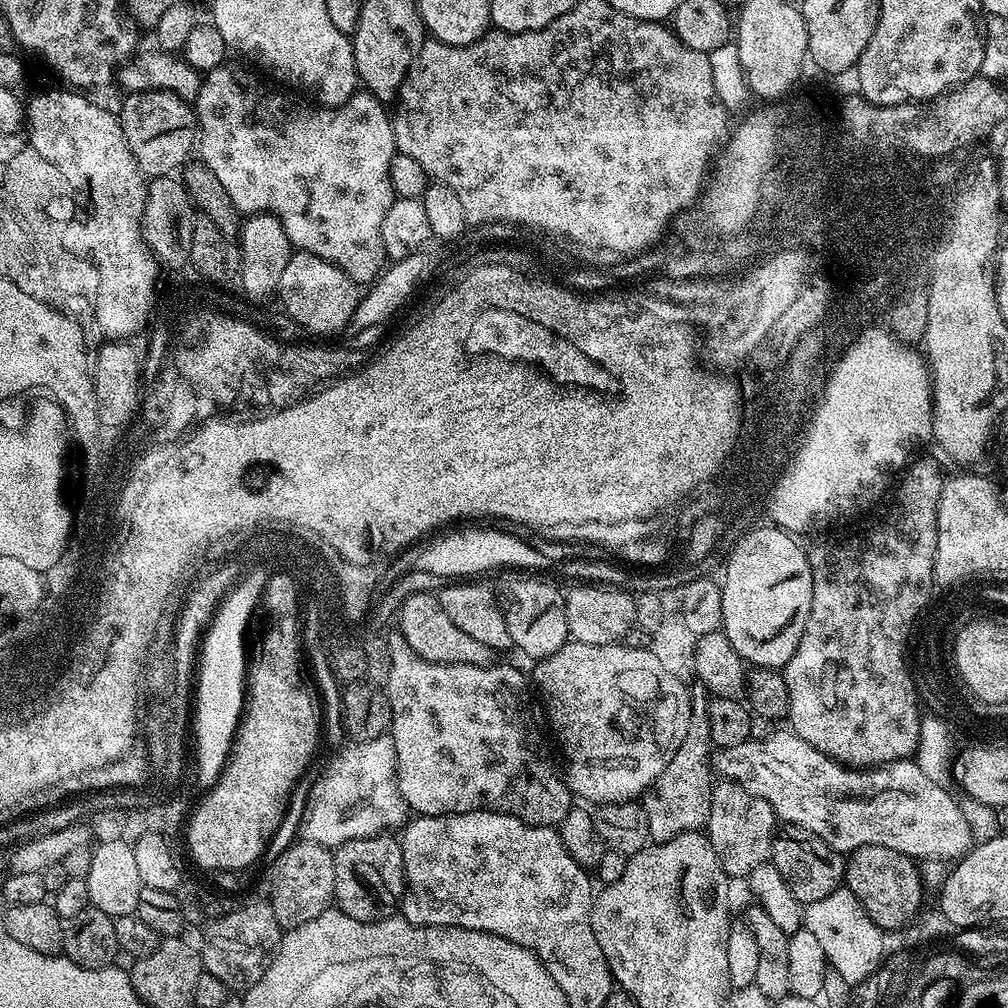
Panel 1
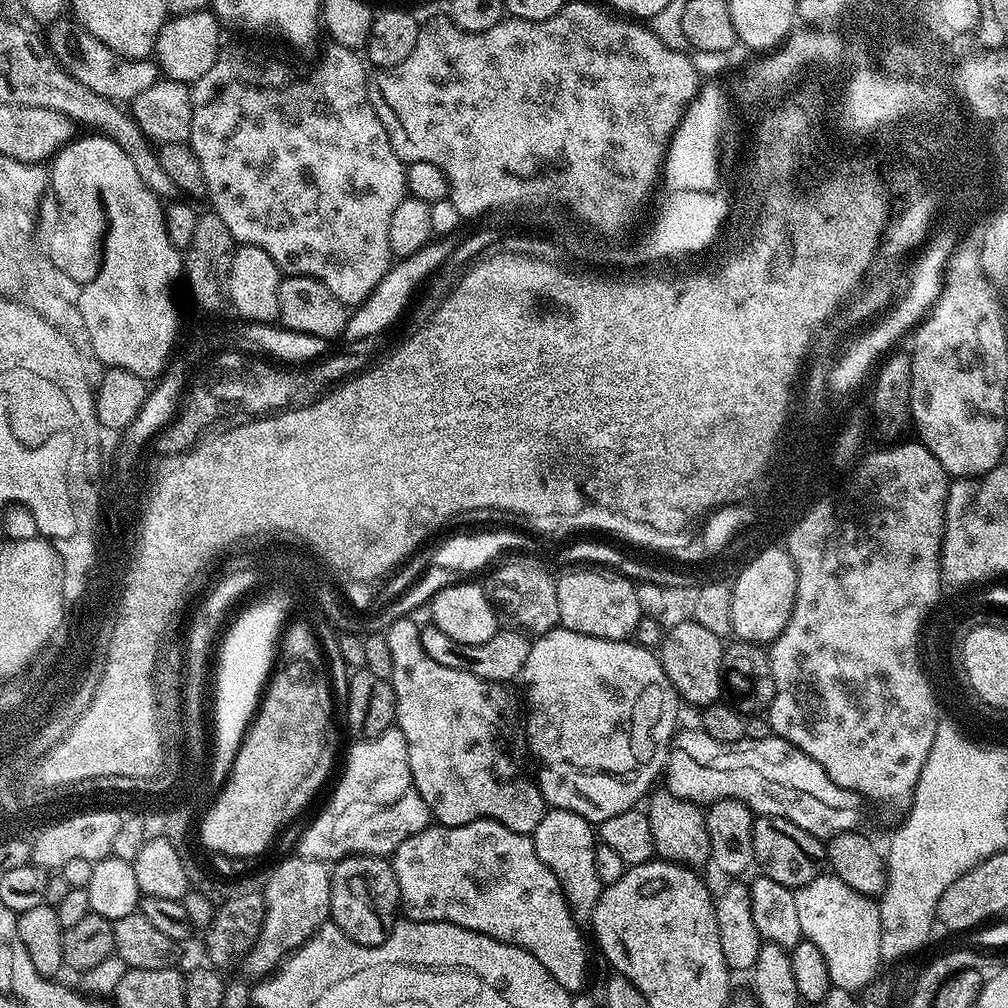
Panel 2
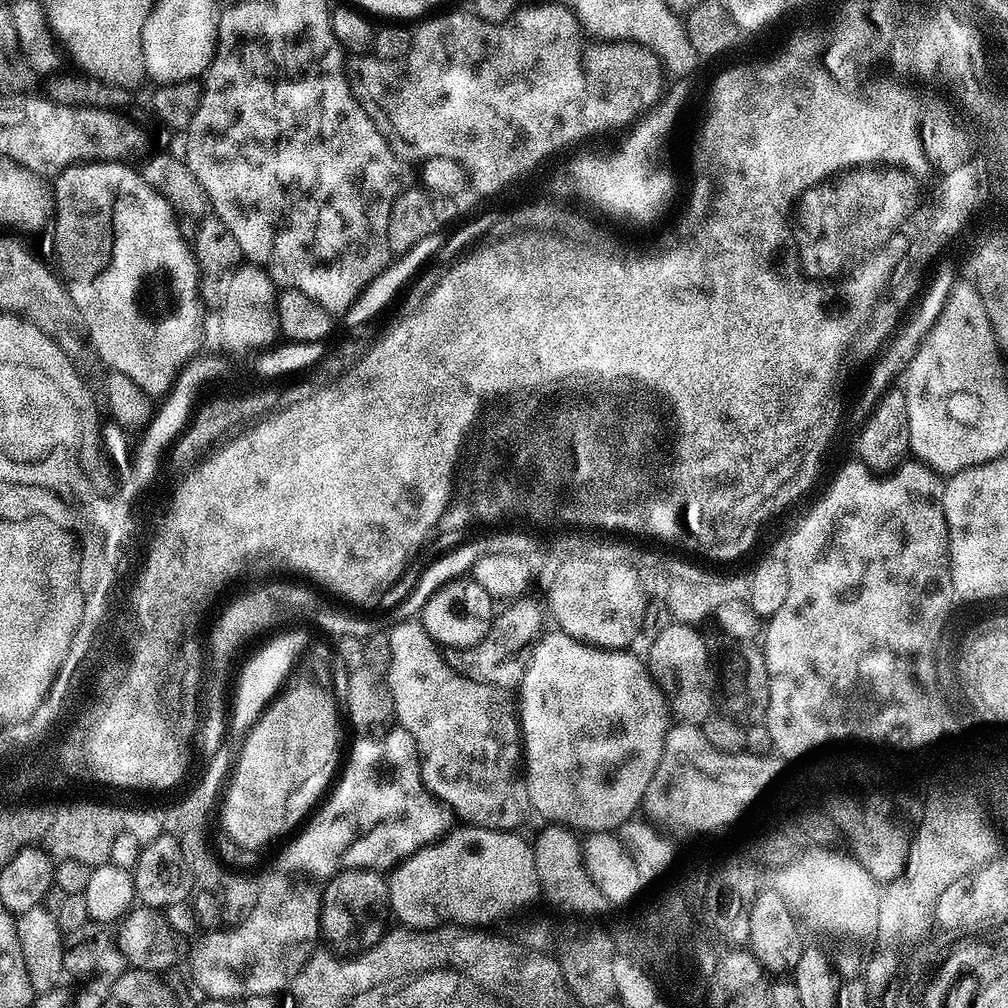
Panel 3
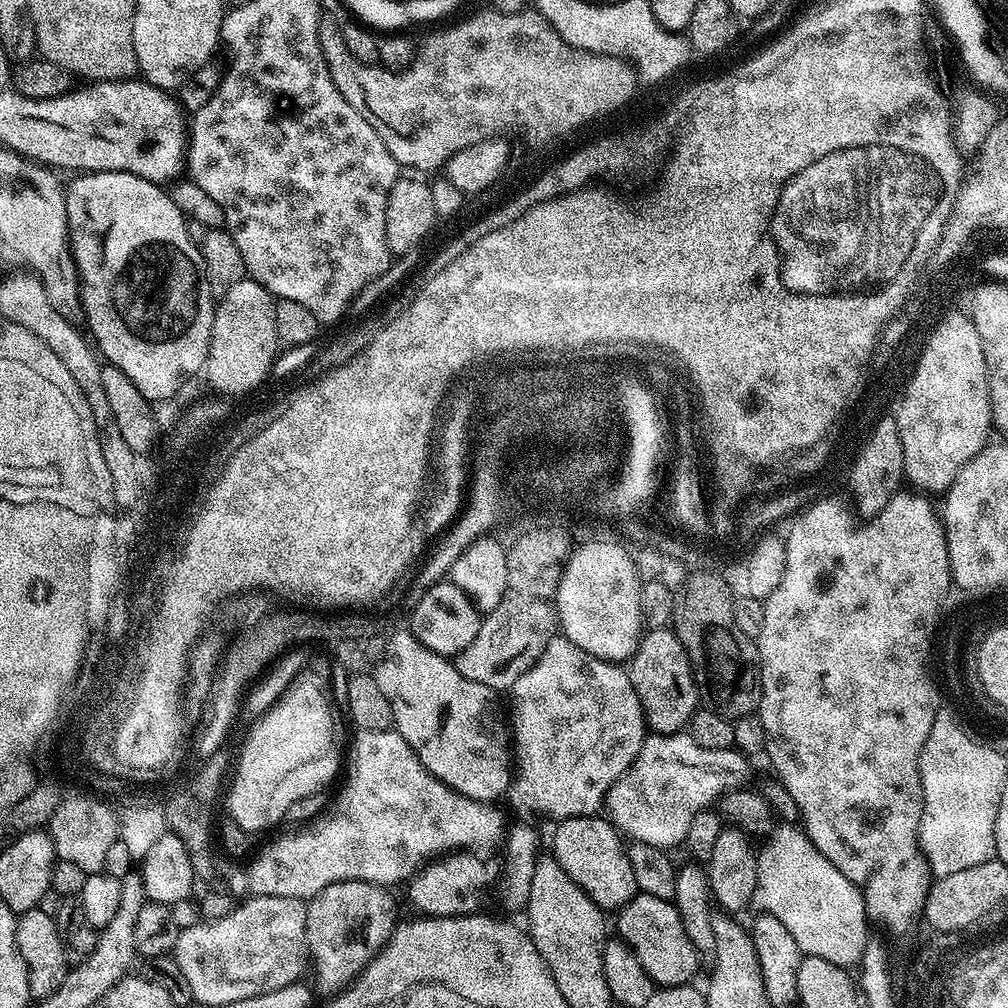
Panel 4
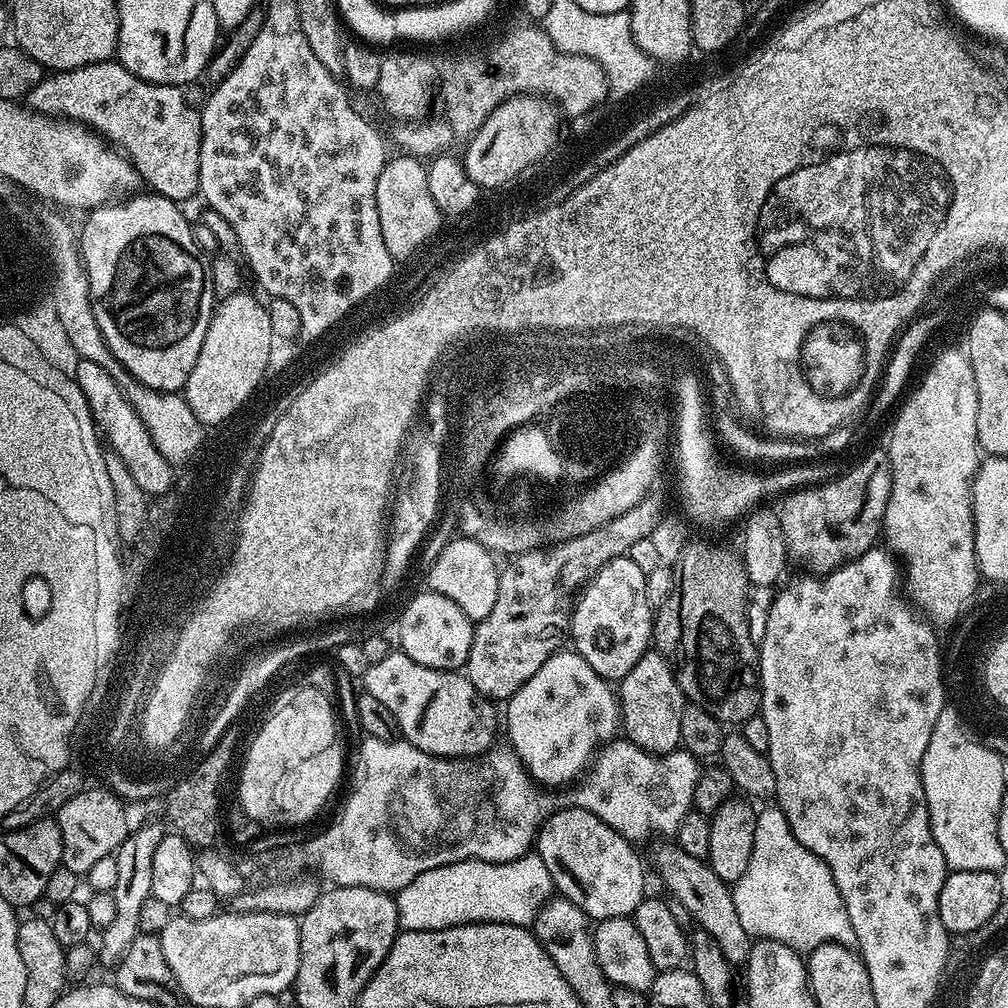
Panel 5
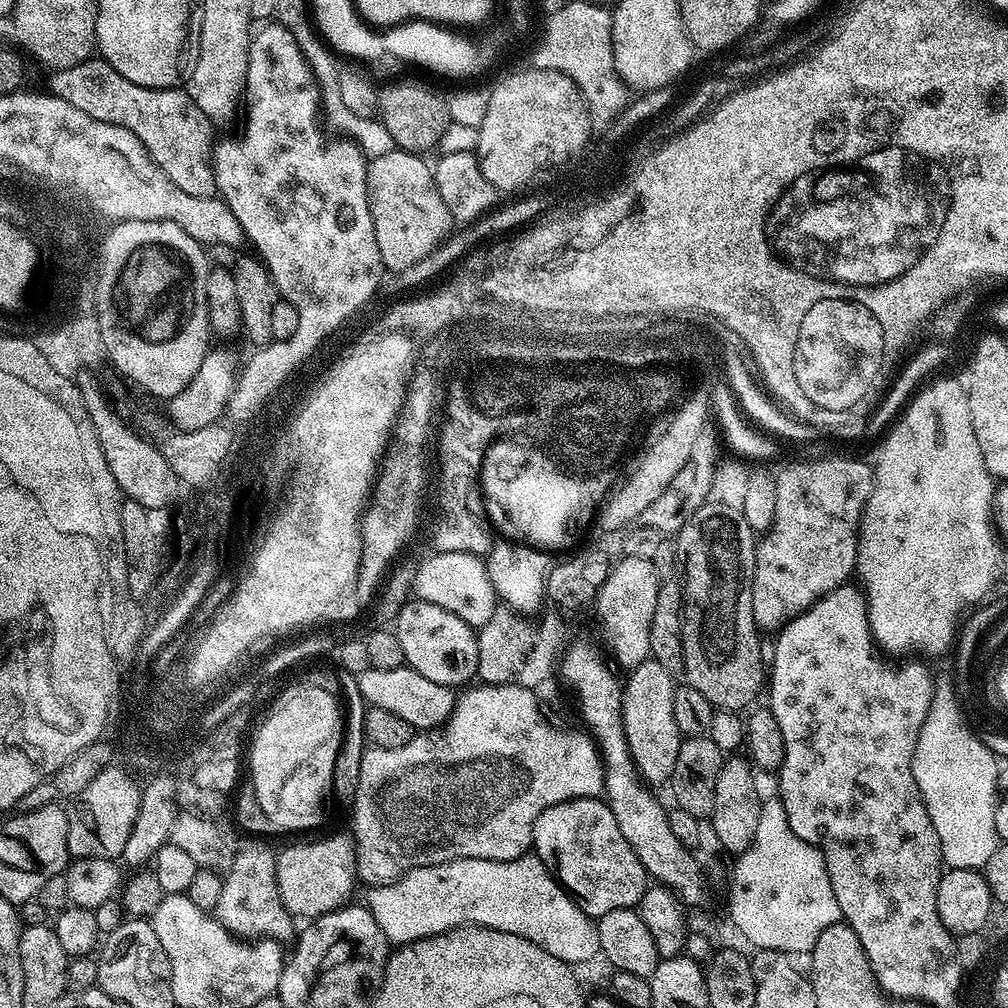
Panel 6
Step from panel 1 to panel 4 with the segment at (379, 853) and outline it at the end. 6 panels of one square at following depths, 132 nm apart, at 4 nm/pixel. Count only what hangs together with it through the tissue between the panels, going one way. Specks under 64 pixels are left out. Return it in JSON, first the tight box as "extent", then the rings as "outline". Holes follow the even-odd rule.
{"extent":[306,880,396,994],"outline":[[[343,880],[326,886],[317,896],[307,901],[306,910],[306,945],[310,957],[310,968],[316,971],[315,987],[328,994],[339,994],[363,972],[364,967],[380,953],[386,941],[396,929],[396,900],[383,884],[371,884],[361,880]]]}

